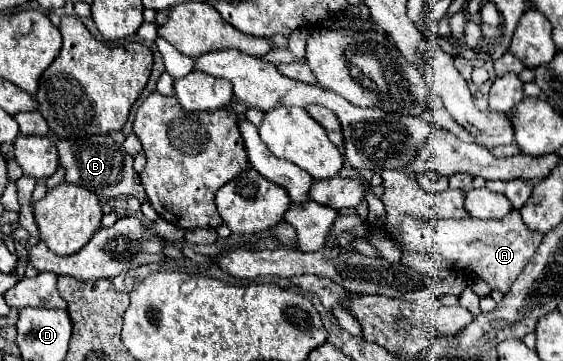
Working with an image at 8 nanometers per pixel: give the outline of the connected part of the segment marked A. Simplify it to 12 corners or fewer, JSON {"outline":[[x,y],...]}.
{"outline":[[405,218],[393,240],[437,250],[505,294],[543,234],[501,220]]}

